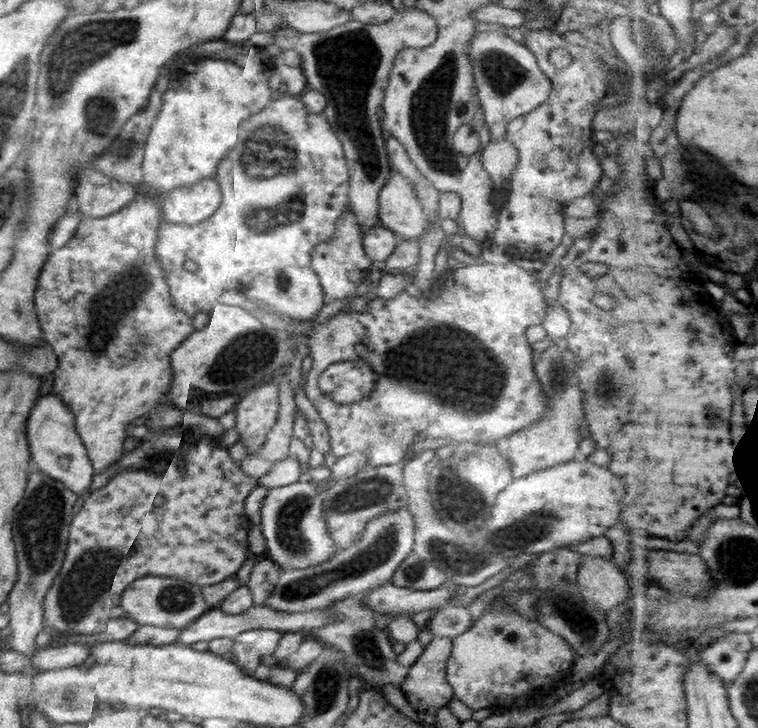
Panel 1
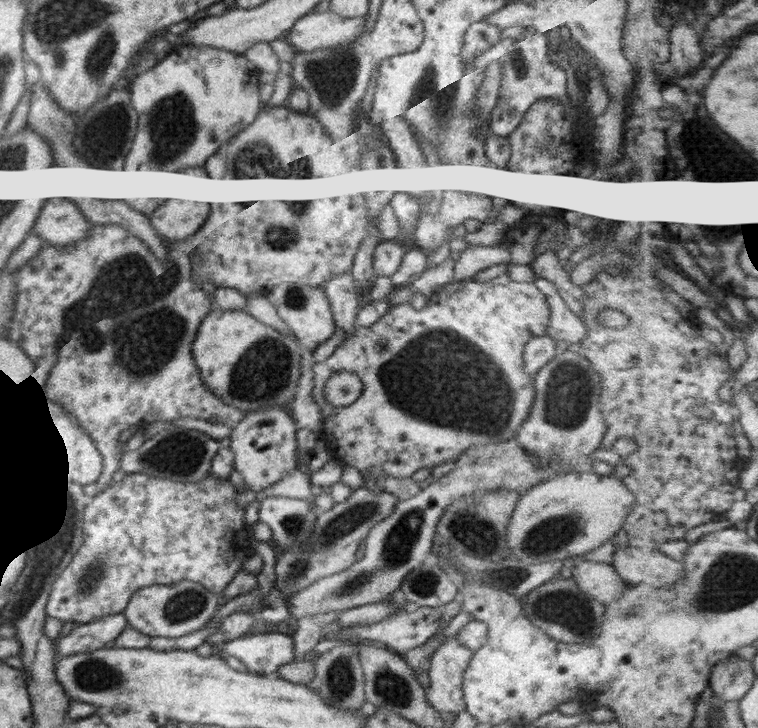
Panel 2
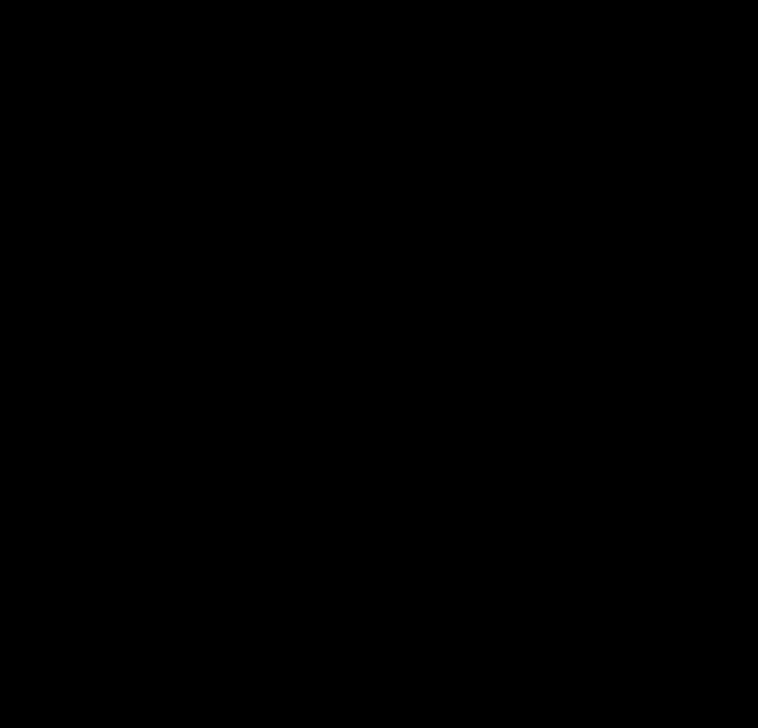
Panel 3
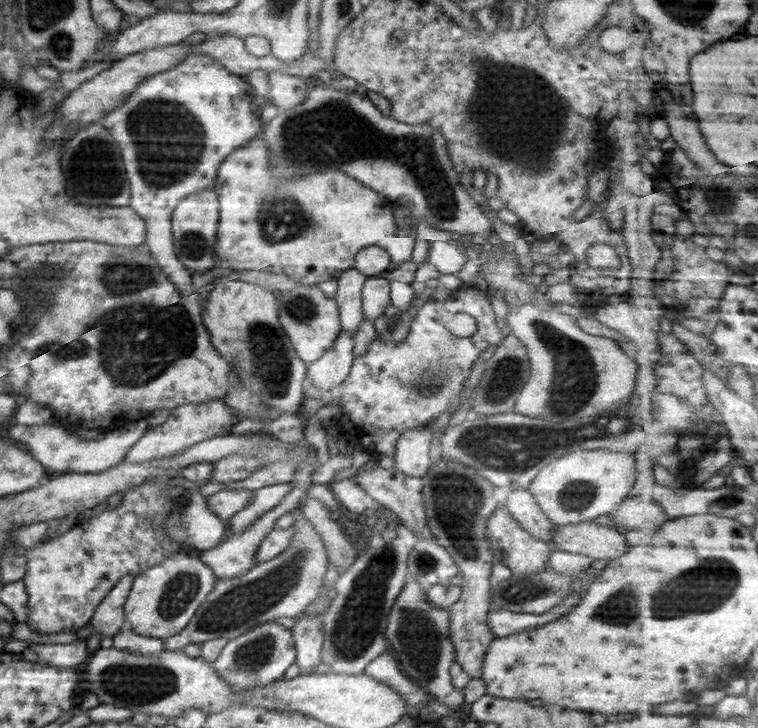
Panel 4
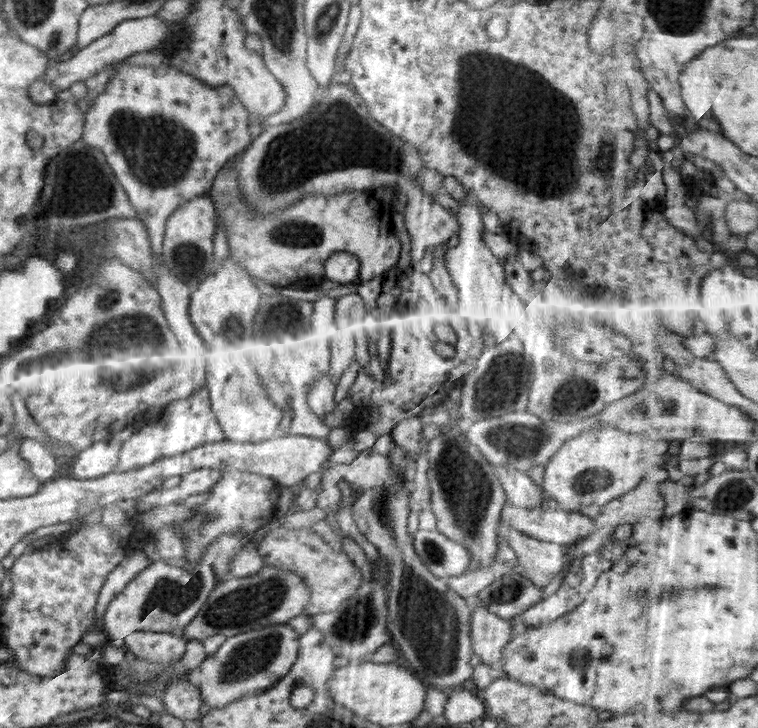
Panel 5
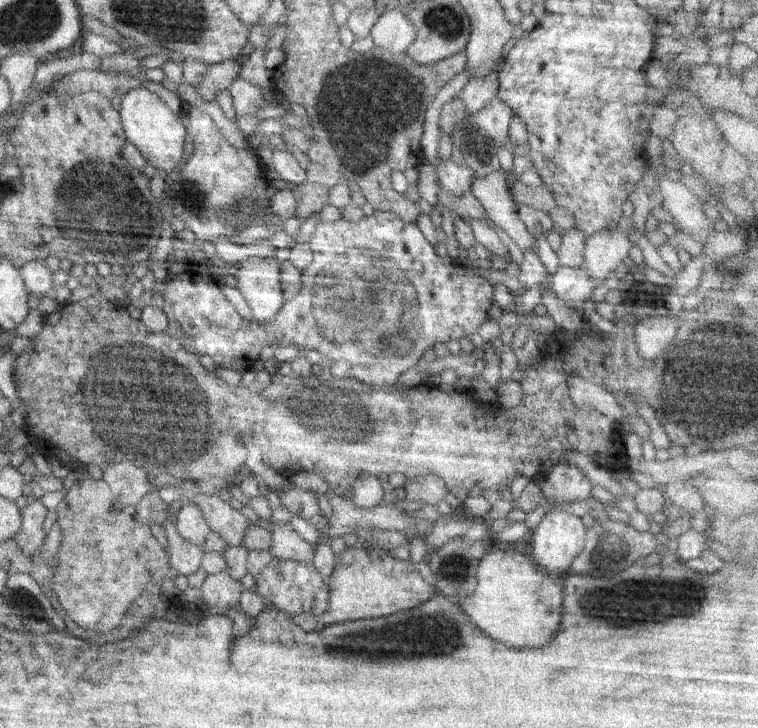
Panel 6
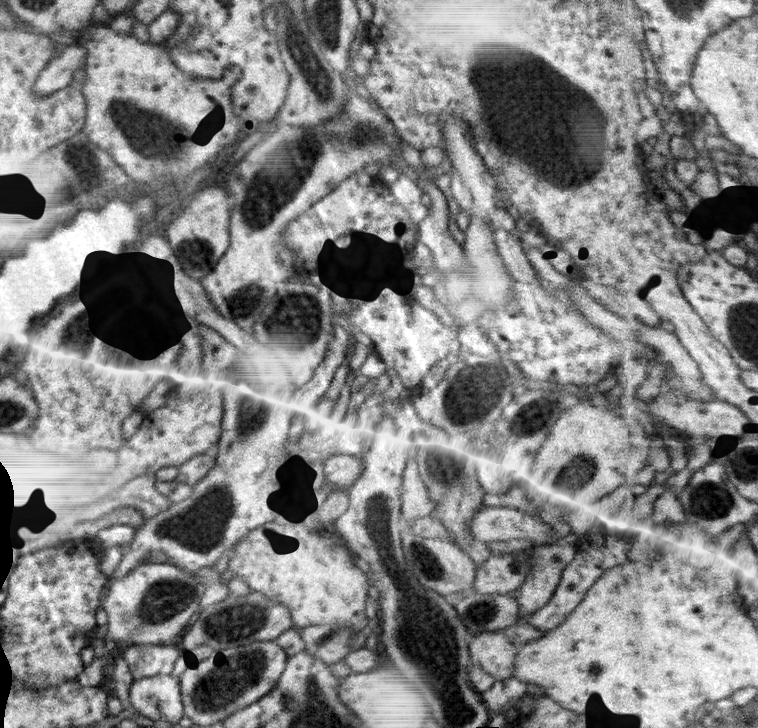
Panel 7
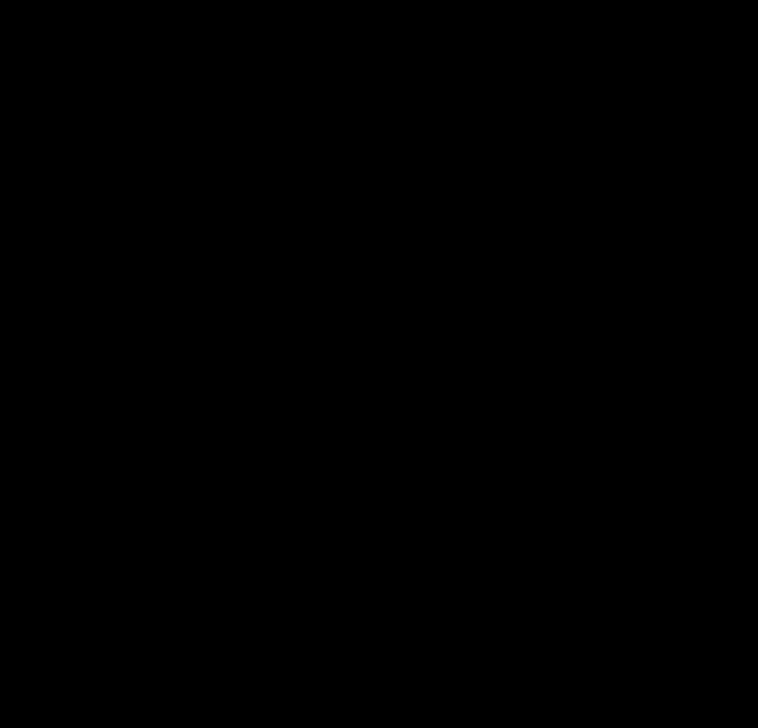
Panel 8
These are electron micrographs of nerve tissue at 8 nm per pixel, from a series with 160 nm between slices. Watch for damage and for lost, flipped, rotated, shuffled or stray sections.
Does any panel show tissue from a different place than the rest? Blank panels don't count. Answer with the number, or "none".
6

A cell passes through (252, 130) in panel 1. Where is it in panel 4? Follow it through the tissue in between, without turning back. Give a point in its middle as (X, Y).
(290, 230)

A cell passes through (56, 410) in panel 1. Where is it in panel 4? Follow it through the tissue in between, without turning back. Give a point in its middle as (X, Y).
(54, 447)

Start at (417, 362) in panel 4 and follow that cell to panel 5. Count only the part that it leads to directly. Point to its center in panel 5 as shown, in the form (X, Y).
(419, 377)

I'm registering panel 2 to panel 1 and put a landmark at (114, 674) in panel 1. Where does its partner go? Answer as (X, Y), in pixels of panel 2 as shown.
(122, 682)

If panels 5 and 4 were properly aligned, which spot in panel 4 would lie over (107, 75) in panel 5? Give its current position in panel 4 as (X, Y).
(114, 69)

